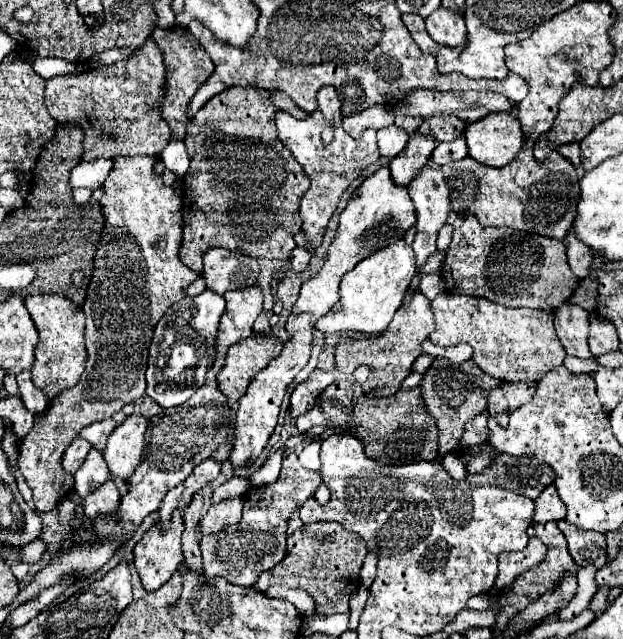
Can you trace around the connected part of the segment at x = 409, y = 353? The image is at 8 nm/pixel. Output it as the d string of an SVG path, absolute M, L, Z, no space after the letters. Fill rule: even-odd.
M413 289L409 299L403 301L401 309L397 309L385 333L369 339L343 337L335 345L335 367L343 373L353 373L359 365L369 365L373 367L373 375L369 377L365 387L371 389L369 391L371 397L393 395L401 389L401 381L409 375L413 361L421 355L421 343L431 335L433 329L435 329L435 321L433 321L431 301L419 289Z

